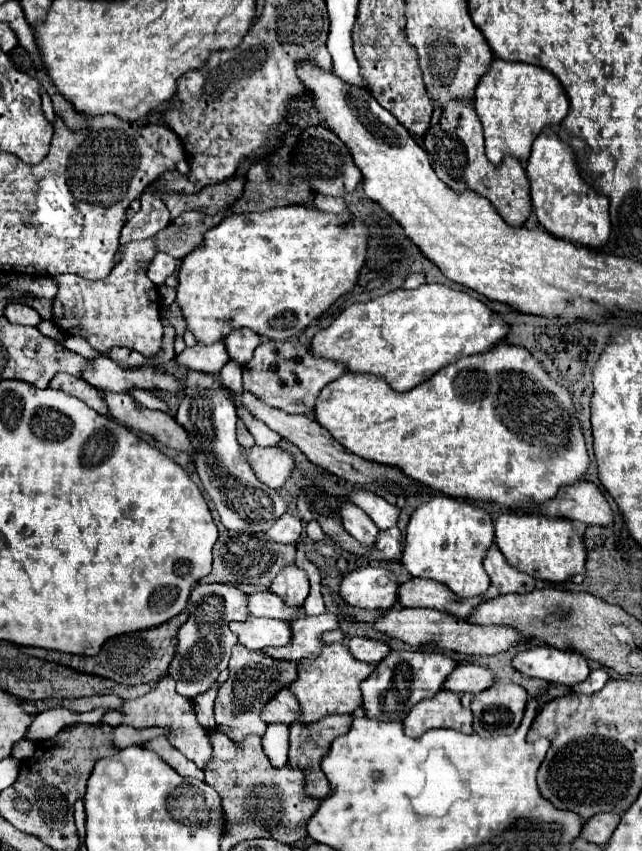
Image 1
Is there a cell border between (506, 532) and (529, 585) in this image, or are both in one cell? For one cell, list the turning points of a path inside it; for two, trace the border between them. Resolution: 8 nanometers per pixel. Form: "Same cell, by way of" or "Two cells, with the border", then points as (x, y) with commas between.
Two cells, with the border (494, 542), (501, 550), (505, 561), (512, 568), (517, 569), (521, 573), (526, 573), (536, 580)

